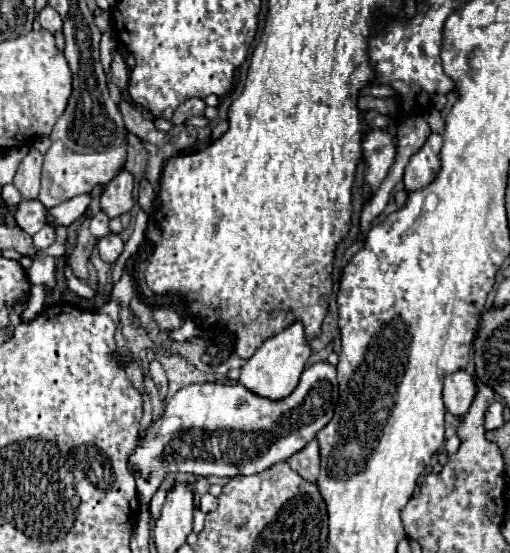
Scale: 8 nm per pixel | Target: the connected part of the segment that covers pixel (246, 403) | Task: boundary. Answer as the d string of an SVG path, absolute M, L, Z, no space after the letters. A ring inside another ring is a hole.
M329 362L307 366L297 388L281 400L263 398L243 384L203 382L181 388L129 458L139 500L149 504L167 474L189 472L197 476L233 478L239 474L259 474L291 458L331 420L337 398L337 368Z

